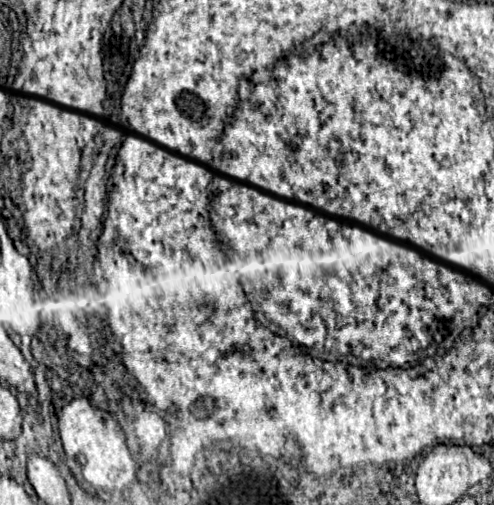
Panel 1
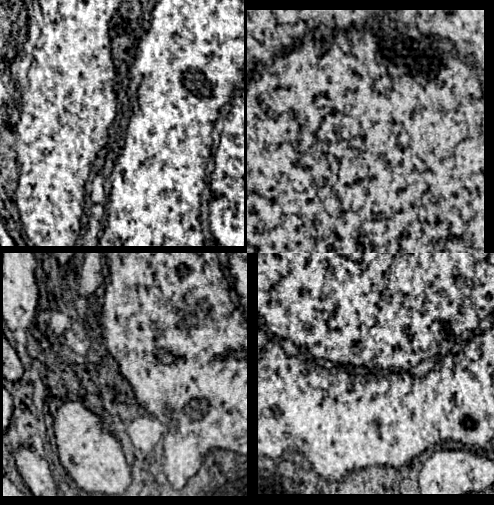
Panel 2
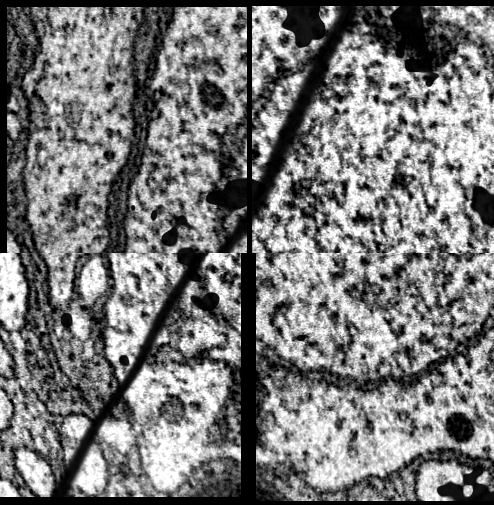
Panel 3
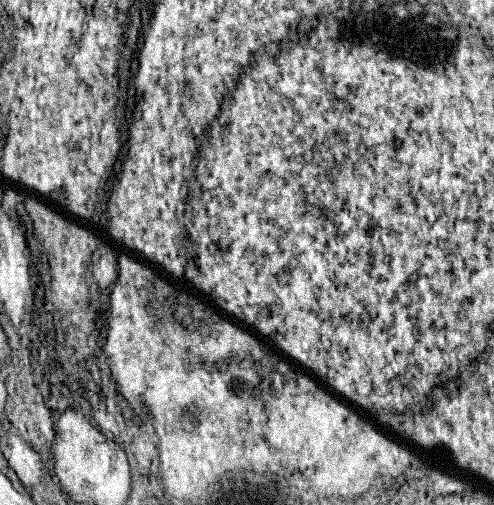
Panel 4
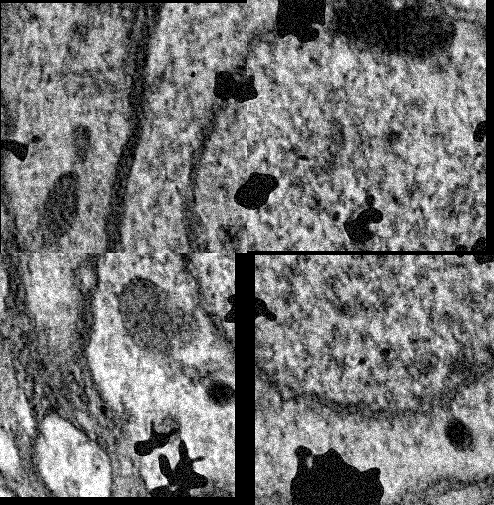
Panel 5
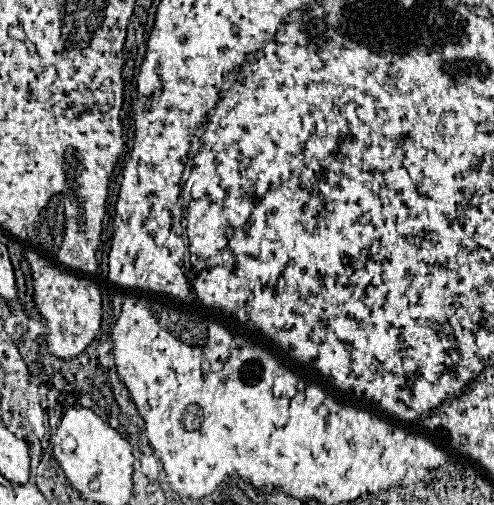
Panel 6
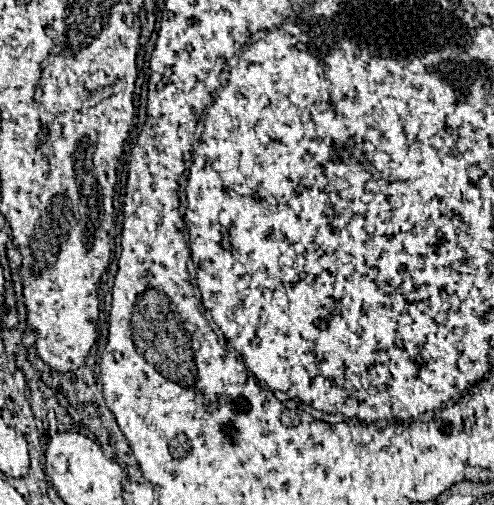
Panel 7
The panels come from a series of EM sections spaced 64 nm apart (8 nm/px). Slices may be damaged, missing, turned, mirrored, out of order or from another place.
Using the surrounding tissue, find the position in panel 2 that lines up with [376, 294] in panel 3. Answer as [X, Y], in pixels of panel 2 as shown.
[390, 294]

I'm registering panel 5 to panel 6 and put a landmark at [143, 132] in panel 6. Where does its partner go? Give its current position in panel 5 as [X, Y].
[153, 113]

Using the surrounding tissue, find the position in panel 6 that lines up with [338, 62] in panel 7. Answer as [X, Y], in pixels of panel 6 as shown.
[339, 60]

